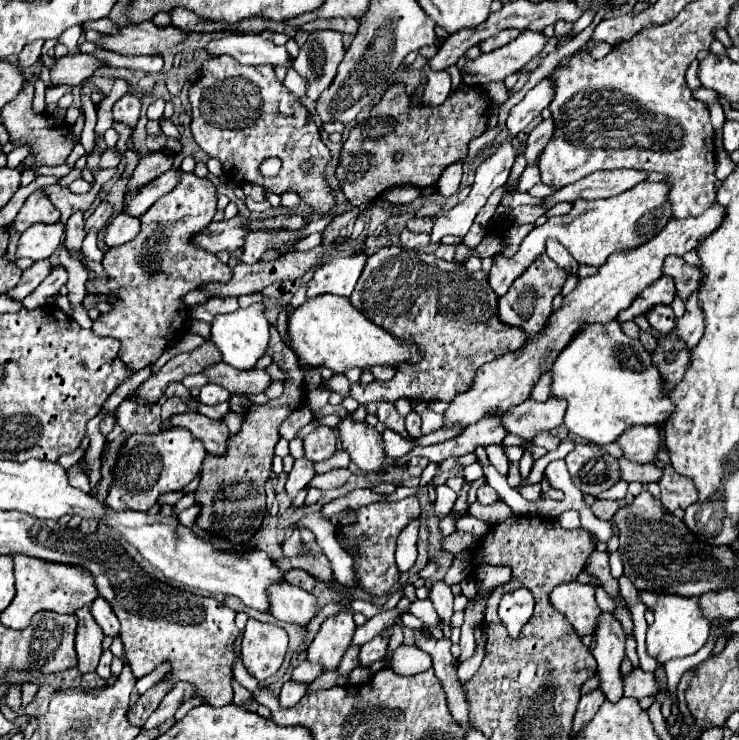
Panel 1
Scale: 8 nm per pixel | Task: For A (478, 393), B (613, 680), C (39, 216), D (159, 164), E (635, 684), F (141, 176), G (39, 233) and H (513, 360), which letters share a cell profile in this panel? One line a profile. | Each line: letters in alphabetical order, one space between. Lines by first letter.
A H
B
C
D F
E
G

